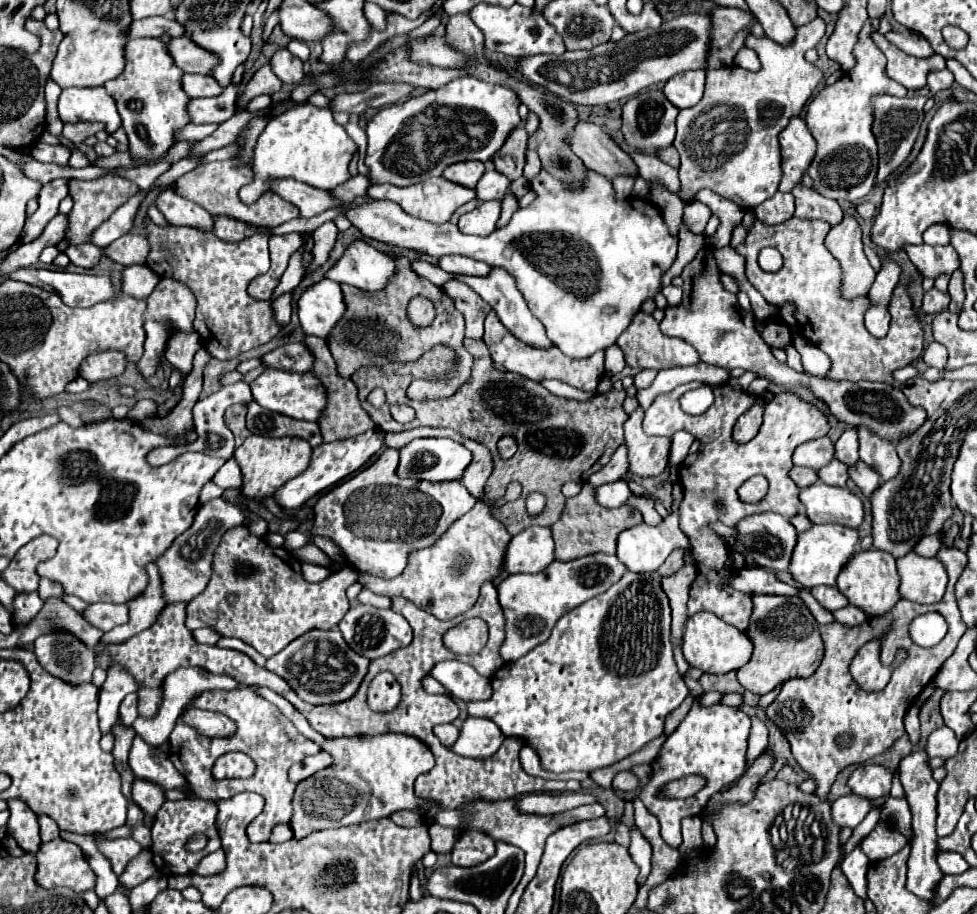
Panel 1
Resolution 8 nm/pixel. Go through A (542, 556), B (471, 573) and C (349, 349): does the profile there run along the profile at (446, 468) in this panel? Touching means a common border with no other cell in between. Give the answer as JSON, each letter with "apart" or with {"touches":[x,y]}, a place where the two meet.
{"A":"apart","B":"apart","C":"apart"}

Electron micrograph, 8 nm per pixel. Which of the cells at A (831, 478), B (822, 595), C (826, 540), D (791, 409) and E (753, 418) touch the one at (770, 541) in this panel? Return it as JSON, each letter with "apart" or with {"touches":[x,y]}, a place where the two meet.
{"A":"apart","B":"apart","C":{"touches":[792,552]},"D":{"touches":[764,512]},"E":"apart"}

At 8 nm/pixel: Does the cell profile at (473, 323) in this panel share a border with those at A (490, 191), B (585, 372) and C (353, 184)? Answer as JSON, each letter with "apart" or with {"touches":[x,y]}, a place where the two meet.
{"A":"apart","B":{"touches":[483,324]},"C":"apart"}

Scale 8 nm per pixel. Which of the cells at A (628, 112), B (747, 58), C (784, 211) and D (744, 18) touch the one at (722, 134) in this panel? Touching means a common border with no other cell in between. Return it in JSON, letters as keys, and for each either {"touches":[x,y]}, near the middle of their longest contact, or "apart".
{"A":{"touches":[676,126]},"B":{"touches":[758,60]},"C":{"touches":[765,200]},"D":{"touches":[720,66]}}

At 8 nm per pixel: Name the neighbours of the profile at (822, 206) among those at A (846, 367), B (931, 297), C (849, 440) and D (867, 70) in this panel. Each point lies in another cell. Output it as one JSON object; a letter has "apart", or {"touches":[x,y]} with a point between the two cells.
{"A":{"touches":[813,218]},"B":"apart","C":"apart","D":{"touches":[825,195]}}

